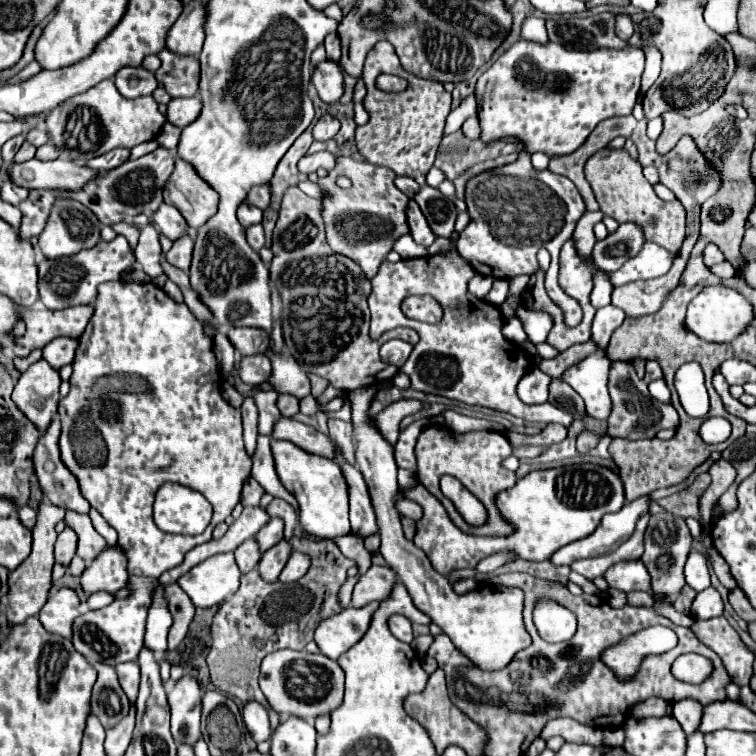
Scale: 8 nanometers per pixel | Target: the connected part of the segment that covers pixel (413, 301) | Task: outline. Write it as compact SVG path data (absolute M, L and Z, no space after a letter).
M408 296L402 302L402 312L408 318L416 318L420 322L428 322L428 324L436 324L442 318L442 308L436 300L432 300L430 296Z

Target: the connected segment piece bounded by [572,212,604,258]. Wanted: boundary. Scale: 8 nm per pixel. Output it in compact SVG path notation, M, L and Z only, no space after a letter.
M586 212L580 222L576 224L576 230L572 234L572 240L576 244L576 250L580 252L580 256L592 256L592 248L596 244L596 238L594 238L594 224L600 222L604 218L602 212Z

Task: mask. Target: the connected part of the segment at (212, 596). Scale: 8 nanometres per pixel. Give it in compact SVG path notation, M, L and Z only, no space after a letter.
M234 554L212 556L188 574L180 576L178 586L188 594L196 608L210 608L230 598L240 586L240 570L234 562Z

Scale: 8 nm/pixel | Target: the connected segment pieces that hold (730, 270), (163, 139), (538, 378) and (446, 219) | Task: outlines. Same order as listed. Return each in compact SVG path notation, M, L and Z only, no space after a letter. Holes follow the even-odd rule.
M726 260L712 266L710 270L721 279L731 278L737 274L737 270ZM718 268L720 268L720 270L718 270Z
M166 122L160 130L160 136L156 140L158 140L160 146L172 150L172 148L176 148L176 144L180 140L181 131L180 128L174 128L174 126L170 126L169 122Z
M536 366L534 368L530 368L526 374L524 374L524 378L520 380L520 384L518 384L518 388L526 388L528 392L530 392L530 396L518 396L522 402L526 402L526 404L540 404L540 402L546 402L546 398L548 398L548 384L552 382L552 378L550 376L546 376L546 374L542 374Z
M424 186L420 192L414 196L418 202L422 214L426 216L432 232L436 236L448 236L450 230L454 230L454 220L456 220L456 206L450 198L444 198L438 188Z

